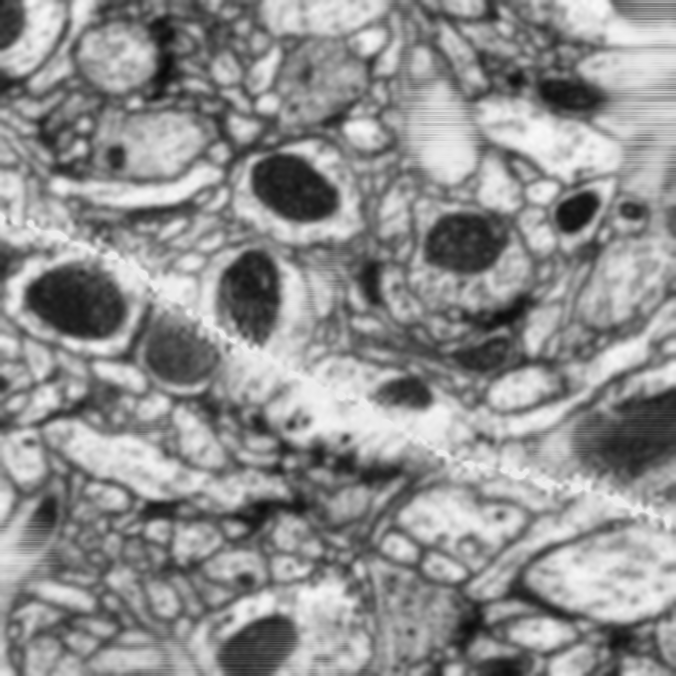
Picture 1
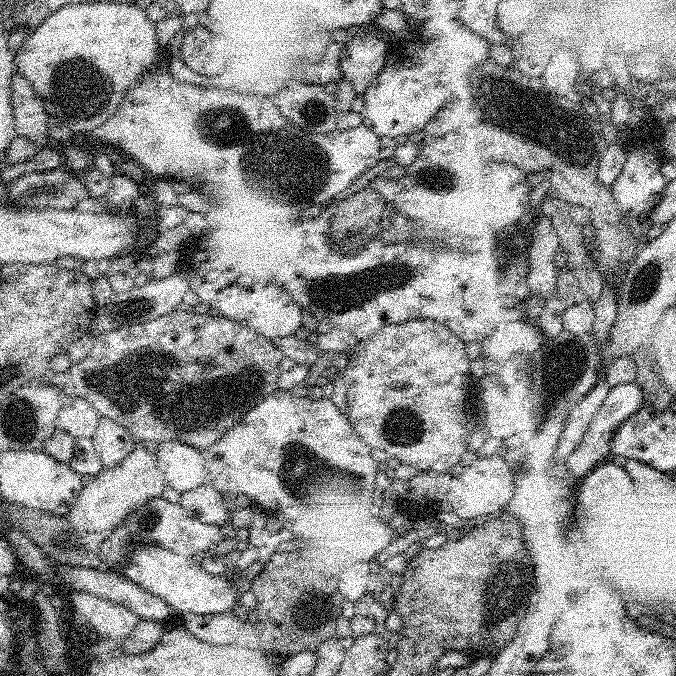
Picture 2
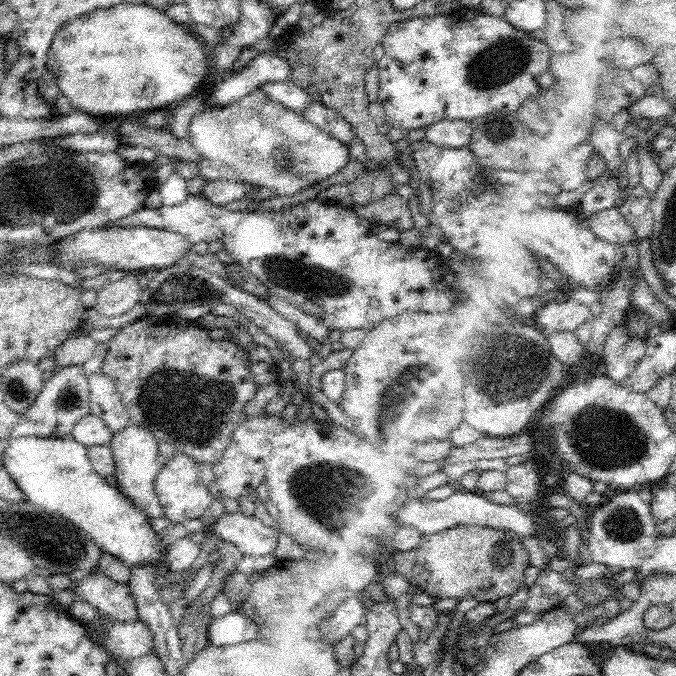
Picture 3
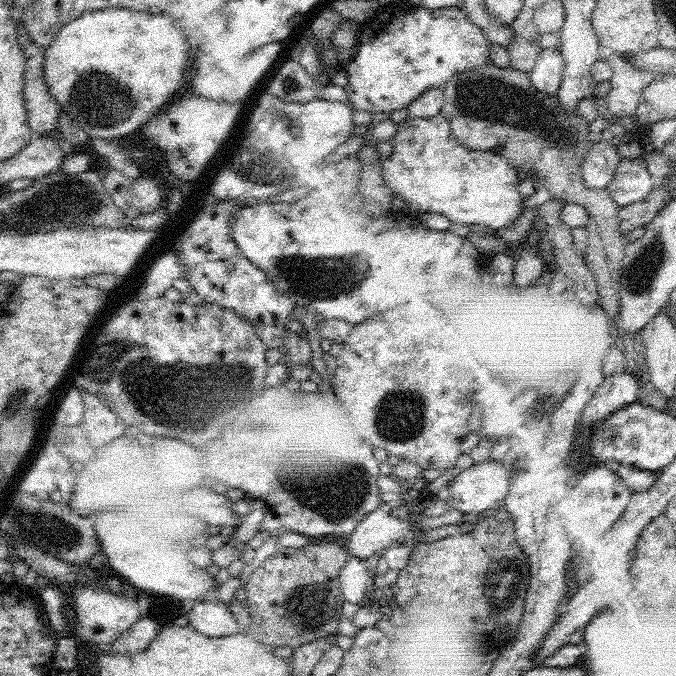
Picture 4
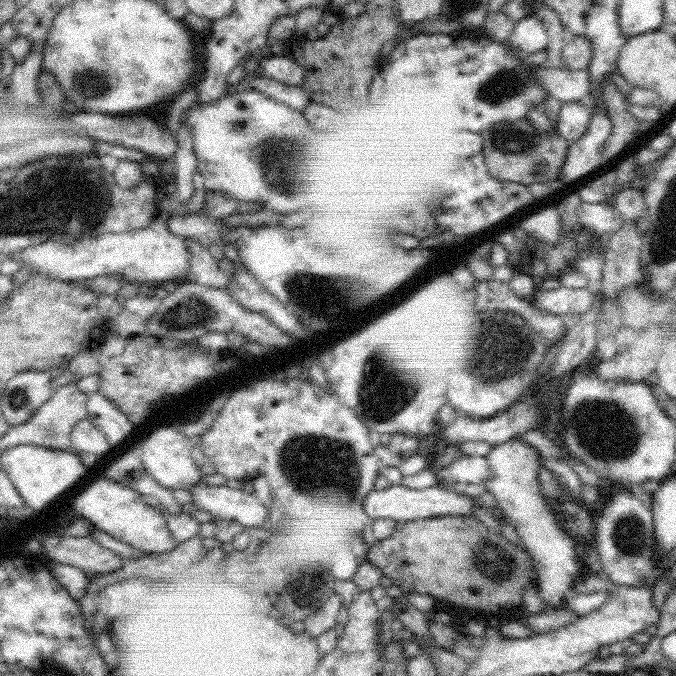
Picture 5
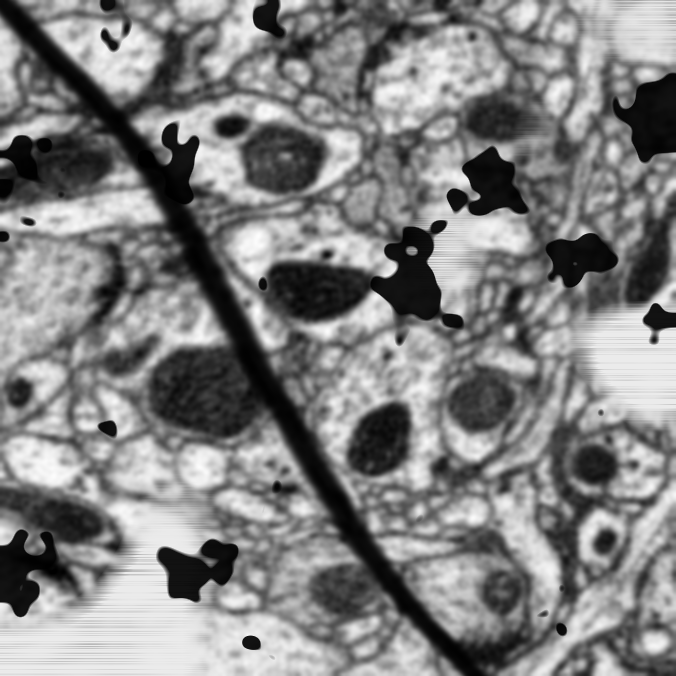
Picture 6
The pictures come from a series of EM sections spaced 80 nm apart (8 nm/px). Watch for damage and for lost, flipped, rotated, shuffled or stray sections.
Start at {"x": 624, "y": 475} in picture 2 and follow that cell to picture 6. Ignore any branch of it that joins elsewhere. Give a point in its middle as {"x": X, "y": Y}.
{"x": 601, "y": 533}

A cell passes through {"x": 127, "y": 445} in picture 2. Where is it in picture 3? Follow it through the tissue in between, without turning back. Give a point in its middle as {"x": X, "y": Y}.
{"x": 106, "y": 402}

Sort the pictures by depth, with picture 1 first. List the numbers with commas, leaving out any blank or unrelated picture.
1, 3, 5, 6, 4, 2

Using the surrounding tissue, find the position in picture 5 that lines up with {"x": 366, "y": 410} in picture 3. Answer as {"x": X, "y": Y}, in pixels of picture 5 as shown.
{"x": 351, "y": 378}

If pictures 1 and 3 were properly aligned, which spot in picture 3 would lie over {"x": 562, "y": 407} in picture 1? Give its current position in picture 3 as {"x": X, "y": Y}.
{"x": 107, "y": 230}

